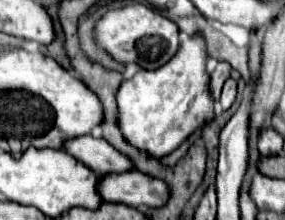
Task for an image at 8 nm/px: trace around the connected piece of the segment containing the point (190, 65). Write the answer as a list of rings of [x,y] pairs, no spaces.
[[[195,33],[183,41],[169,63],[155,71],[141,69],[135,77],[123,81],[117,91],[117,105],[119,125],[127,141],[155,157],[165,157],[203,129],[215,117],[215,99],[209,89],[209,71],[205,63],[205,39],[201,33]]]

